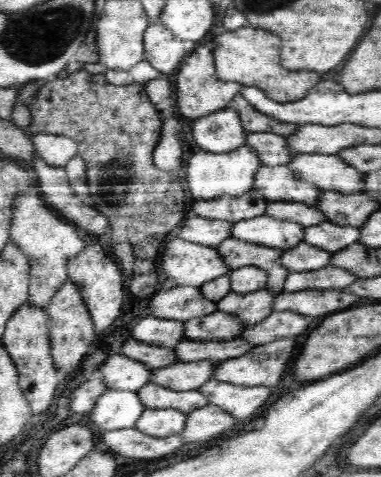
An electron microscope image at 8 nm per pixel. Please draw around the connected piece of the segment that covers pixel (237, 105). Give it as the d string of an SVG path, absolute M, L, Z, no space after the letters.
M240 94L234 101L232 101L231 109L236 109L241 115L243 127L249 133L264 132L282 134L283 136L290 136L301 127L300 124L282 123L280 120L259 113L250 102L248 102Z

